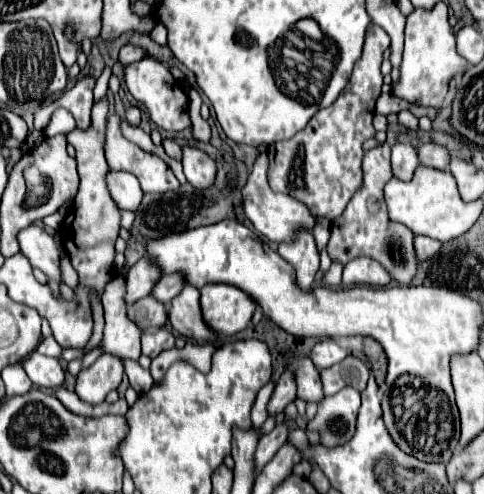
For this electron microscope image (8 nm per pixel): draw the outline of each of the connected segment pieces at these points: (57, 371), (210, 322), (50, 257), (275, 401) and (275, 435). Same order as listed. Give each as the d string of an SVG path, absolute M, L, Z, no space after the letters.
M35 352L25 362L25 372L31 378L33 386L41 388L59 388L65 382L65 368L57 358L43 356Z
M207 284L199 292L203 322L217 336L233 336L241 332L257 308L251 298L229 284Z
M29 226L19 232L21 252L27 256L33 268L39 268L47 276L47 286L55 298L61 298L61 254L63 246L41 226Z
M285 370L285 372L281 374L275 390L273 390L273 396L271 396L269 404L267 404L269 416L281 414L291 400L295 400L295 380L293 380L291 370Z
M281 422L281 424L275 426L273 432L265 434L265 436L259 440L257 450L255 450L255 456L253 456L253 458L255 458L255 472L261 472L263 466L275 456L275 452L285 444L287 434L289 434L289 430L287 430L287 426Z

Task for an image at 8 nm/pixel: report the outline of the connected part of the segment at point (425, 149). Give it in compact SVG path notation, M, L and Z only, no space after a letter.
M425 142L417 148L417 156L419 156L419 164L423 166L431 166L431 168L441 168L445 170L449 164L449 152L447 148L433 144L433 142Z

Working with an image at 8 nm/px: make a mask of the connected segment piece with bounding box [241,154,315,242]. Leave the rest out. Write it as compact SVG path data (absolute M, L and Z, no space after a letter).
M261 154L255 160L253 172L249 174L249 180L243 186L241 194L245 216L251 220L253 228L263 236L267 236L271 242L289 242L293 238L293 232L299 230L299 226L307 226L307 230L313 230L315 226L315 216L309 214L303 202L291 198L289 194L275 194L267 184L267 154Z

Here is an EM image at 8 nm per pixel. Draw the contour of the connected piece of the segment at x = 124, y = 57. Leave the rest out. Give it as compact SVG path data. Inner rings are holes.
M125 44L119 50L119 64L131 64L131 62L139 62L141 58L145 58L145 50L141 50L135 44Z

